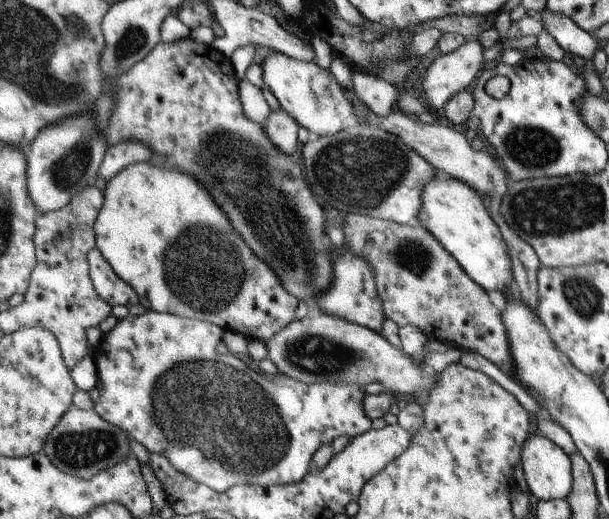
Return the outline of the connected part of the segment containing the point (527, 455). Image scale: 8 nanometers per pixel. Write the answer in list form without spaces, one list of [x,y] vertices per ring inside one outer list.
[[[529,436],[521,448],[521,461],[530,493],[539,501],[567,499],[571,493],[571,462],[548,437]]]

